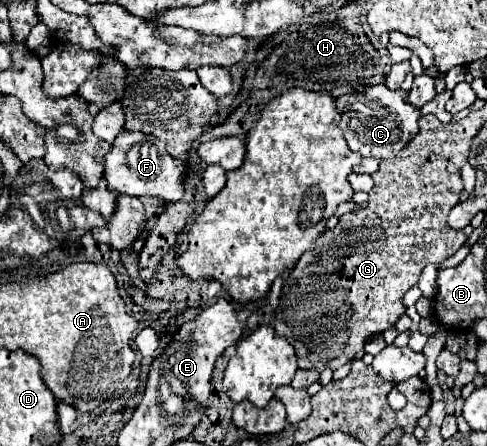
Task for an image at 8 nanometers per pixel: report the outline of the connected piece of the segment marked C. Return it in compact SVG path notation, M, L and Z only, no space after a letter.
M385 84L367 86L363 92L353 92L341 114L339 128L351 150L363 156L391 158L415 136L419 110L407 102L407 90L391 90Z

